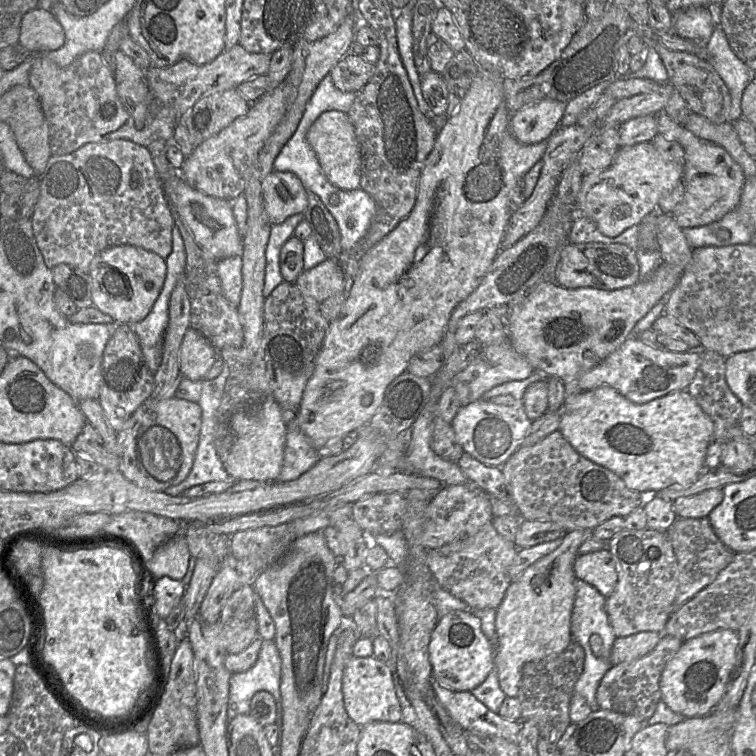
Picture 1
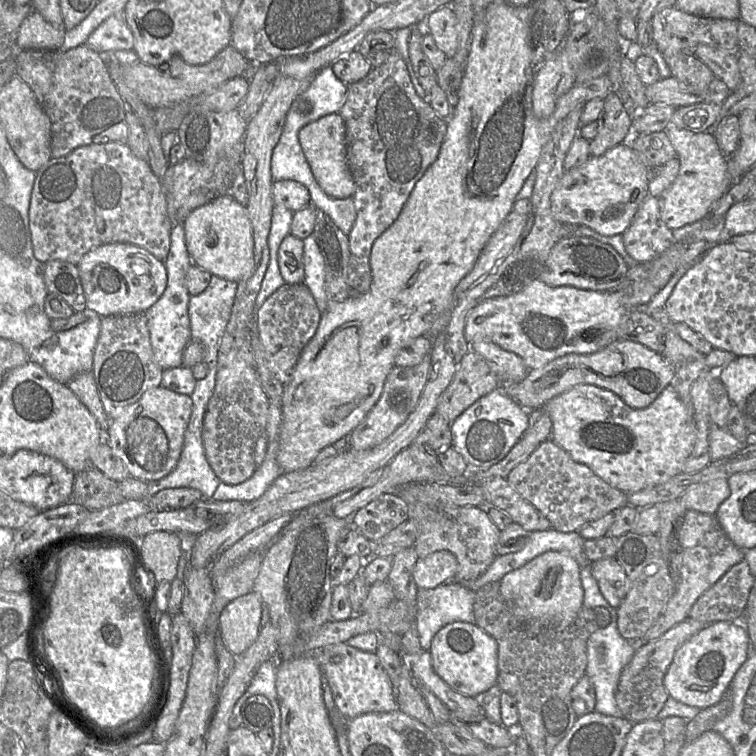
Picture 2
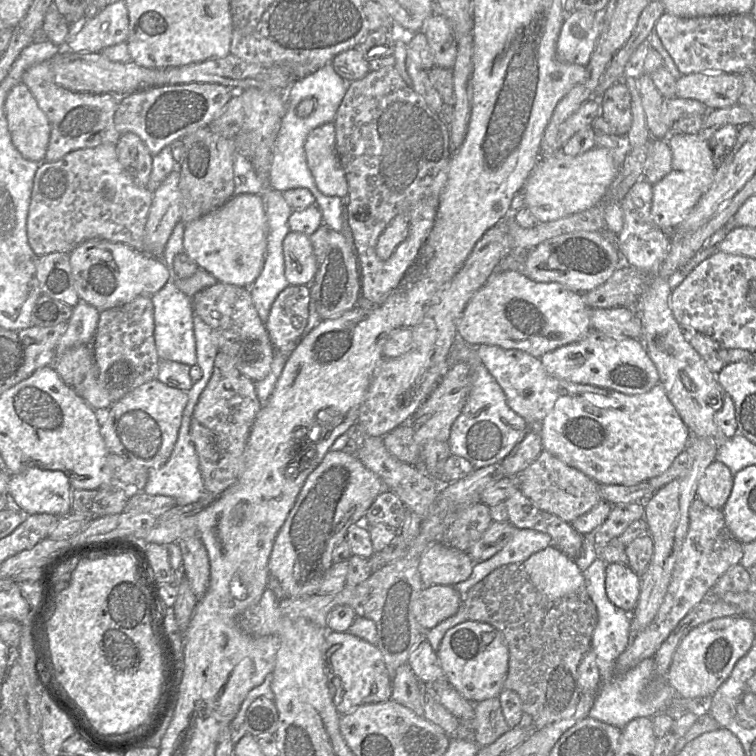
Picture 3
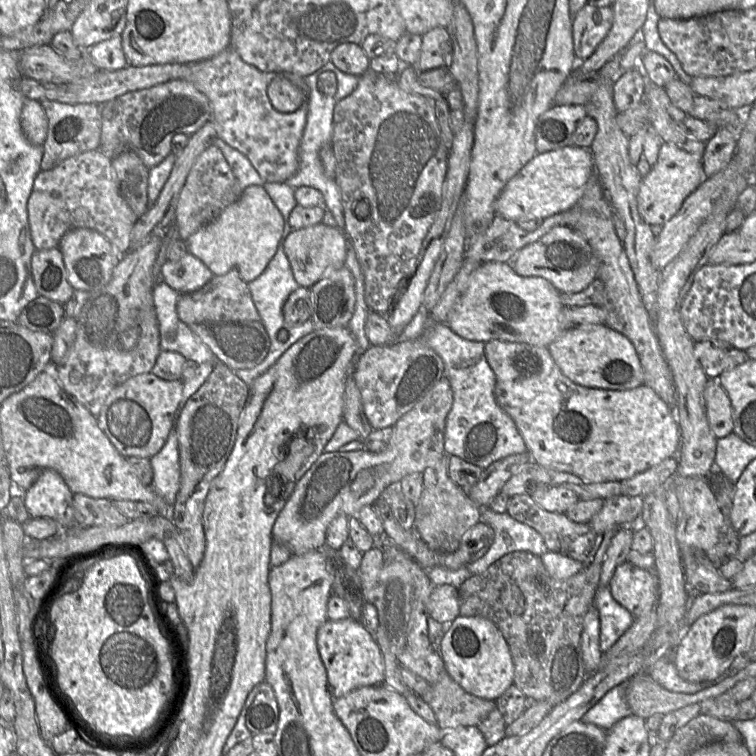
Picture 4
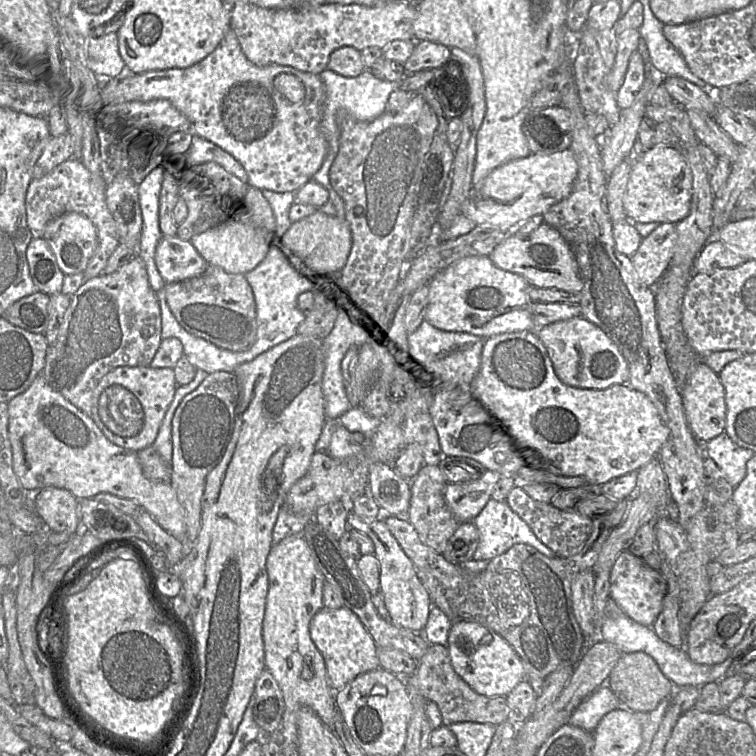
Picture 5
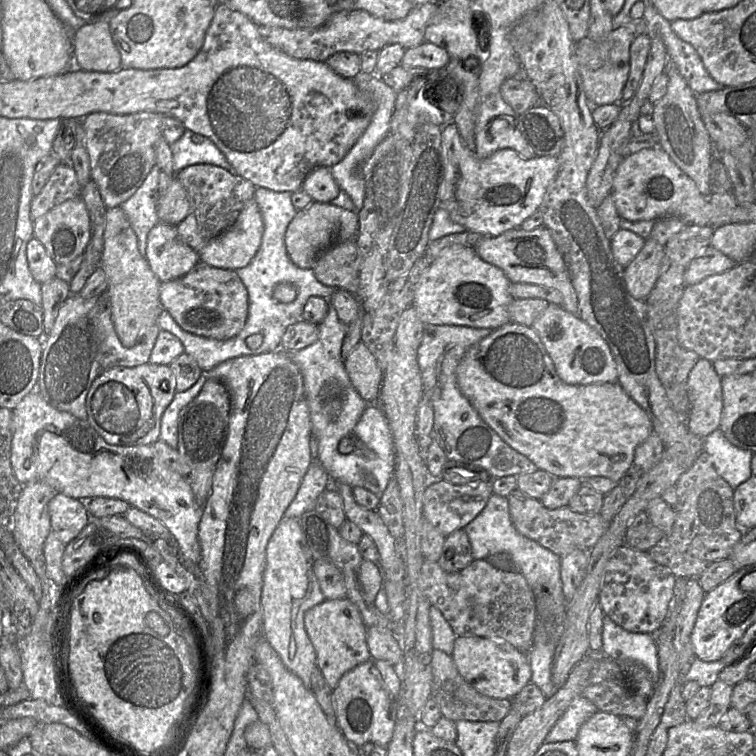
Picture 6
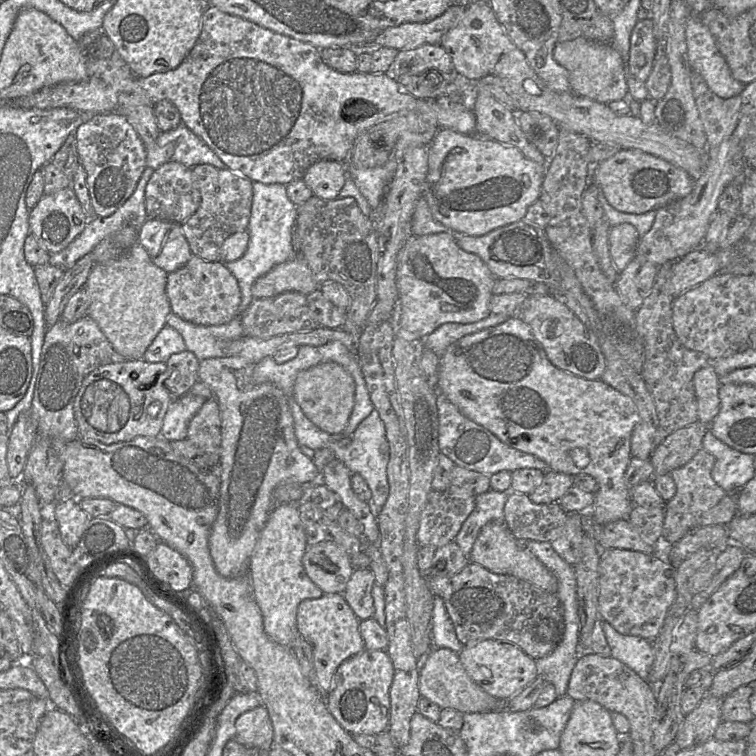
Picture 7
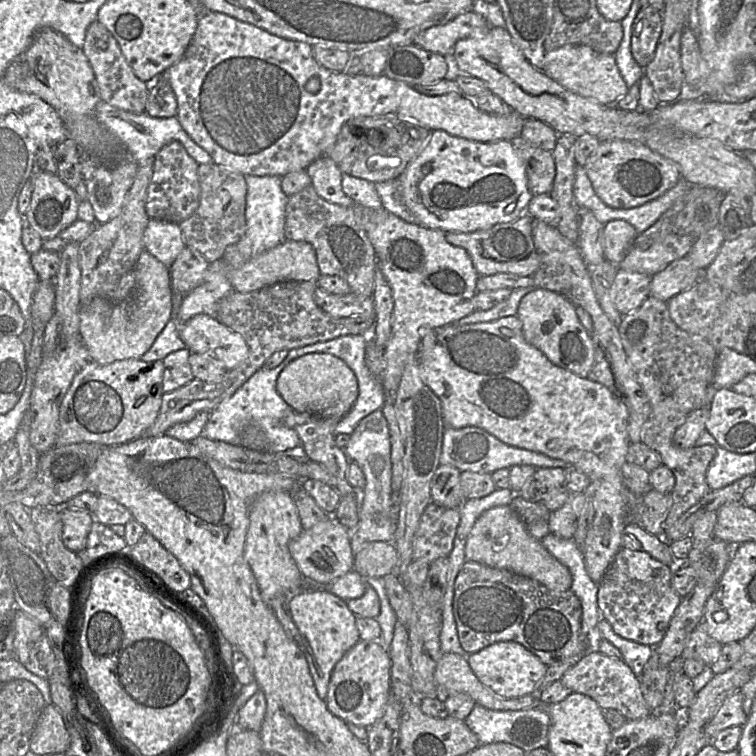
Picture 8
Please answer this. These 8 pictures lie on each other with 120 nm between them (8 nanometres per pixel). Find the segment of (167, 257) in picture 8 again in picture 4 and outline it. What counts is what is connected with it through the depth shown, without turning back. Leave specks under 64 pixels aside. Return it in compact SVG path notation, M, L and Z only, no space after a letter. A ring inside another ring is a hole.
M187 252L178 261L168 261L161 266L162 280L179 294L192 293L214 276L210 269L197 257Z

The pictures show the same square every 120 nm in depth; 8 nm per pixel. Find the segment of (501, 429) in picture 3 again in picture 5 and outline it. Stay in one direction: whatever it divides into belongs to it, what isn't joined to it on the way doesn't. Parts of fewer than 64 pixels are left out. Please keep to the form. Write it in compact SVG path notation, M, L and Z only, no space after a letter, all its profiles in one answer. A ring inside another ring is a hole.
M425 319L417 330L410 335L409 347L416 367L420 372L422 383L427 387L429 412L438 433L444 457L470 459L481 464L488 471L498 472L502 477L515 478L531 463L485 414L472 391L472 382L479 371L482 348L487 338L466 332L440 330Z

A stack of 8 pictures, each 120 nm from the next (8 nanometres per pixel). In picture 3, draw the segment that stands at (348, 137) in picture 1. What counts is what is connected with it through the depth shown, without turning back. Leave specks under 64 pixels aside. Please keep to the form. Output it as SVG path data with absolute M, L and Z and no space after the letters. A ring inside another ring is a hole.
M334 123L313 129L305 140L304 149L317 188L327 196L346 199L348 183L336 152Z

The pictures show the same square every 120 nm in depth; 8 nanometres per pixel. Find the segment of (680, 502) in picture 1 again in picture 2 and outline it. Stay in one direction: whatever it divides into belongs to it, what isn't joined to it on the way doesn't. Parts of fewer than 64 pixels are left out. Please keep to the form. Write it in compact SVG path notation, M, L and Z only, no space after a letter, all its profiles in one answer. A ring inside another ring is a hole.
M717 478L691 486L679 499L686 510L714 515L729 495L728 479Z

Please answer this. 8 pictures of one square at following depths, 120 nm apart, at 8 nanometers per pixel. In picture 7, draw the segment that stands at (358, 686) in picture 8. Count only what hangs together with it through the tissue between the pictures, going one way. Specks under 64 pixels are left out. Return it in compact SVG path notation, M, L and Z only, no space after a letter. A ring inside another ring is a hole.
M365 648L346 659L338 667L331 690L326 695L330 713L352 735L377 735L388 729L390 719L390 688L394 666L386 650Z

